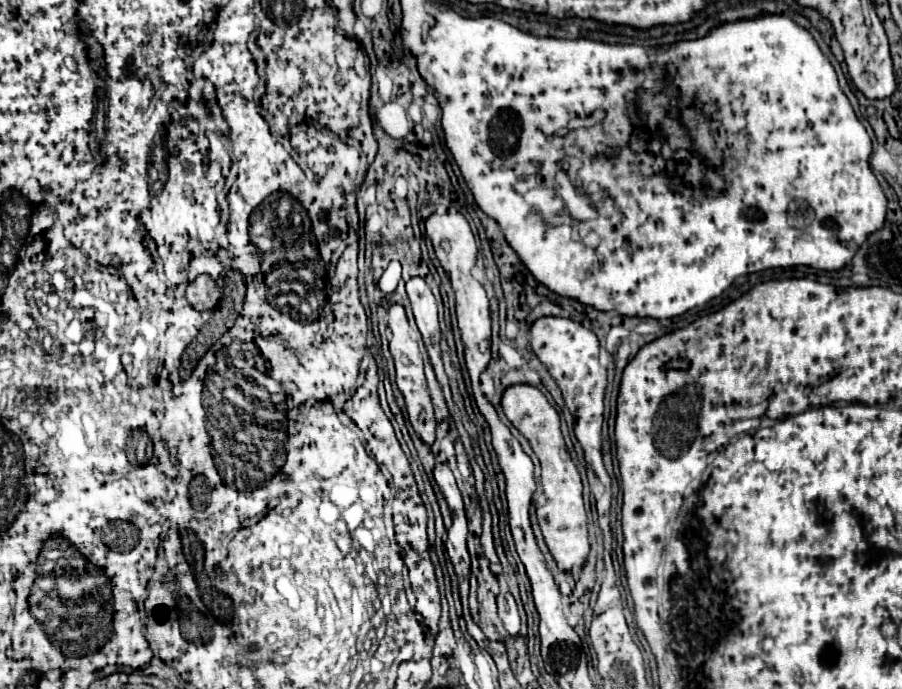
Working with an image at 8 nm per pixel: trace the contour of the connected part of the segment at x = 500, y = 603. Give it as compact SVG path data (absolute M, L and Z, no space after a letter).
M510 592L498 593L496 597L497 610L503 624L507 624L508 633L518 633L521 619L516 601Z

